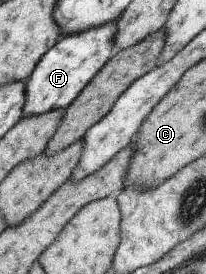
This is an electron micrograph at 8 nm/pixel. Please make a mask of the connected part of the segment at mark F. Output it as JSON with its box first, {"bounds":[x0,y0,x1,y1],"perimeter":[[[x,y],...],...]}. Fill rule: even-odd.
{"bounds":[22,21,117,118],"perimeter":[[[116,21],[102,24],[98,28],[90,28],[86,32],[63,36],[42,56],[32,74],[26,80],[26,102],[22,118],[46,114],[51,110],[66,109],[74,99],[88,86],[96,73],[106,64],[107,60],[114,58],[117,53],[114,48],[116,36]]]}

